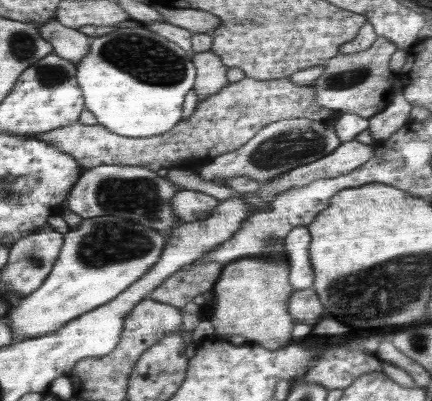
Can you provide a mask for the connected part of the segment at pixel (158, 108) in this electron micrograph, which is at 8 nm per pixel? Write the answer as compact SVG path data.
M144 26L113 28L110 33L93 38L90 53L76 66L76 81L82 89L84 107L96 115L97 124L120 136L138 138L163 135L182 119L184 98L193 89L196 67L191 57L191 54L171 40Z

